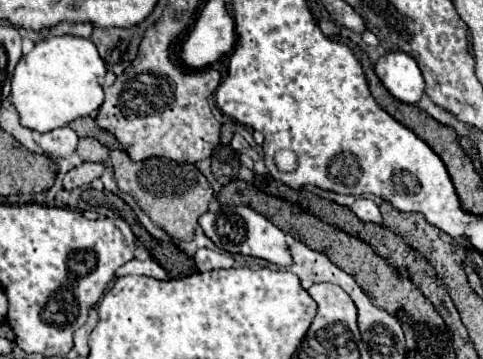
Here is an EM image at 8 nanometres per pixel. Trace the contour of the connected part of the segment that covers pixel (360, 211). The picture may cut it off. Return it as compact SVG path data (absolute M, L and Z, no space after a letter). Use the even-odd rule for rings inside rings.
M358 197L352 205L350 205L352 213L356 213L356 217L360 217L362 221L372 221L372 223L382 223L382 217L380 217L380 209L378 205L372 201L372 199L364 199L364 197Z

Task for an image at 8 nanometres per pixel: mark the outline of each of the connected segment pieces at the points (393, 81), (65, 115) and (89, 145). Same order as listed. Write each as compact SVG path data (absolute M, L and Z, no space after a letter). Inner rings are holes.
M388 51L376 63L376 75L382 85L402 103L416 105L424 93L424 77L408 53Z
M60 35L60 37L50 37L50 39L36 43L34 49L20 59L20 63L16 65L14 75L12 75L10 99L12 99L12 105L16 107L16 111L20 115L20 123L32 131L46 133L46 131L64 127L78 117L94 115L104 101L104 91L102 91L104 73L106 73L104 61L100 59L96 45L92 45L90 39Z
M90 137L78 141L76 153L82 161L94 161L94 163L102 163L102 165L110 163L110 151L100 141L90 139Z

